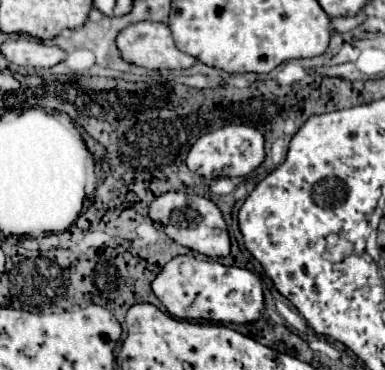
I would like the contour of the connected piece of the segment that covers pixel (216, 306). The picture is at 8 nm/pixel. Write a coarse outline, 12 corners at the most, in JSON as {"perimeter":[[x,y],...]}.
{"perimeter":[[174,257],[152,281],[178,319],[252,323],[264,295],[248,269]]}

